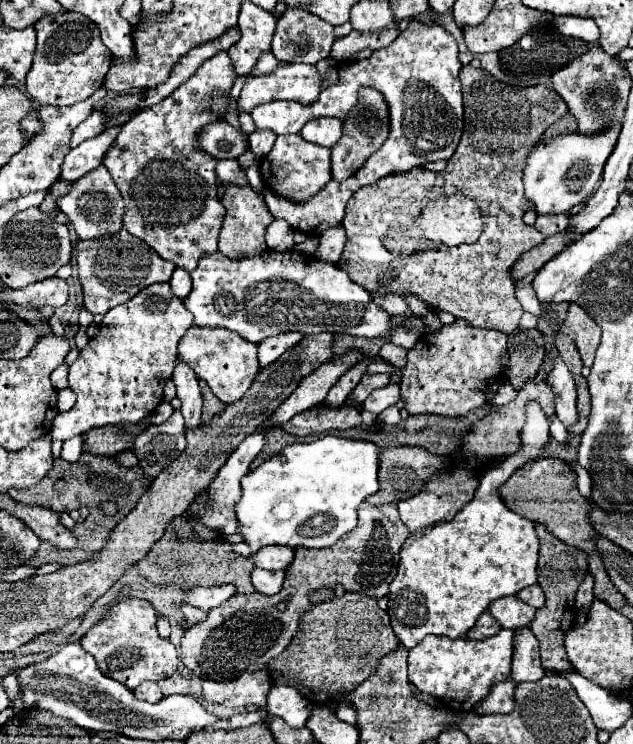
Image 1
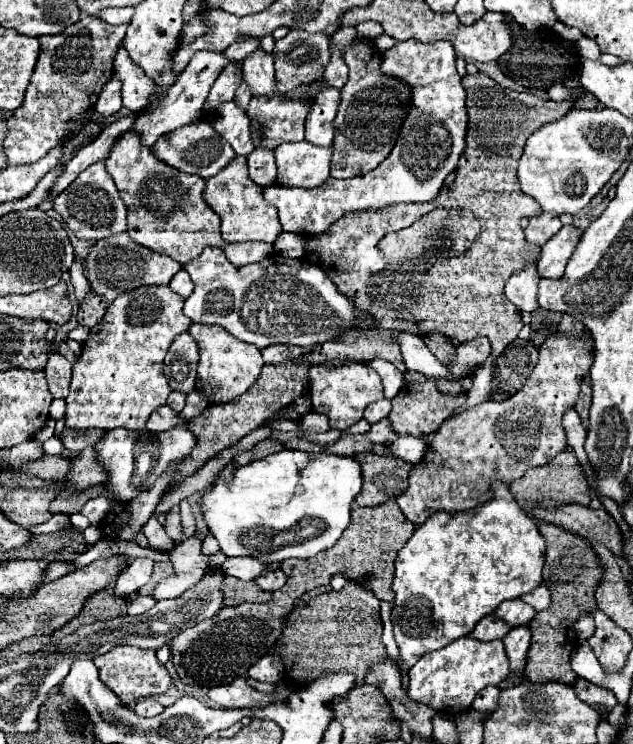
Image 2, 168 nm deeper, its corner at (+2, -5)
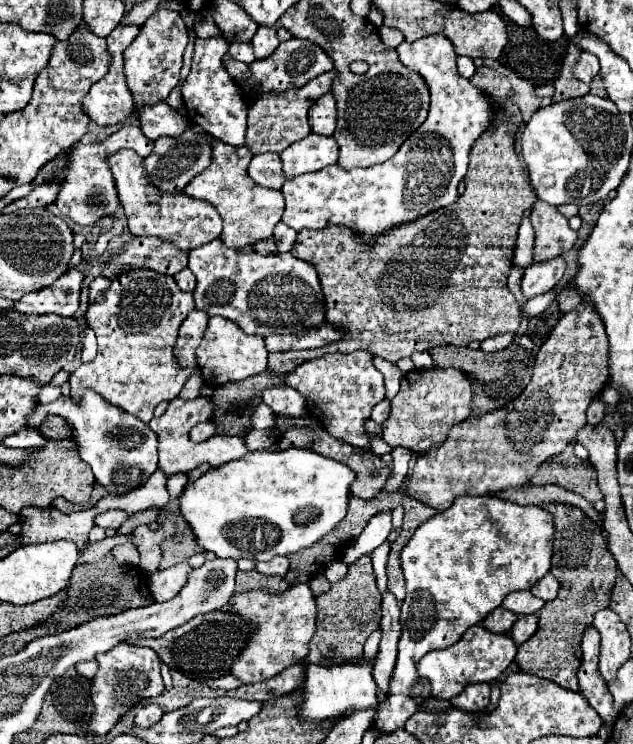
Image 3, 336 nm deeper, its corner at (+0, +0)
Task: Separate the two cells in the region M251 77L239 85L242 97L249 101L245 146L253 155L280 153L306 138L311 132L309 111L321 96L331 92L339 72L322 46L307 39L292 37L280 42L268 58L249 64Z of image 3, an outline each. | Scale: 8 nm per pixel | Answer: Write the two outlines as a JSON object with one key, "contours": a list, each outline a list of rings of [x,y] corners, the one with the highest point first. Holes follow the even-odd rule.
{"contours":[[[[292,37],[289,40],[280,42],[276,51],[268,58],[252,61],[249,64],[251,77],[244,84],[239,85],[242,97],[252,102],[252,99],[264,92],[282,92],[291,88],[307,84],[316,76],[322,75],[334,68],[334,61],[322,46],[307,39]]],[[[335,68],[316,76],[307,84],[291,88],[282,92],[264,92],[252,99],[247,112],[247,129],[245,146],[253,155],[263,152],[280,153],[288,146],[306,138],[311,132],[309,125],[309,111],[321,96],[331,92],[333,82],[338,78],[339,72]]]]}

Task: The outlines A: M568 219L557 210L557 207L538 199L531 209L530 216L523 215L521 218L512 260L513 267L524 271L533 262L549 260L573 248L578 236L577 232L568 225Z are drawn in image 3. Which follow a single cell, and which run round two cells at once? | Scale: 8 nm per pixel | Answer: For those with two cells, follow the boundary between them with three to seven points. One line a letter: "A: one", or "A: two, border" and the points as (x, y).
A: two, border (529, 216), (534, 233), (533, 261)

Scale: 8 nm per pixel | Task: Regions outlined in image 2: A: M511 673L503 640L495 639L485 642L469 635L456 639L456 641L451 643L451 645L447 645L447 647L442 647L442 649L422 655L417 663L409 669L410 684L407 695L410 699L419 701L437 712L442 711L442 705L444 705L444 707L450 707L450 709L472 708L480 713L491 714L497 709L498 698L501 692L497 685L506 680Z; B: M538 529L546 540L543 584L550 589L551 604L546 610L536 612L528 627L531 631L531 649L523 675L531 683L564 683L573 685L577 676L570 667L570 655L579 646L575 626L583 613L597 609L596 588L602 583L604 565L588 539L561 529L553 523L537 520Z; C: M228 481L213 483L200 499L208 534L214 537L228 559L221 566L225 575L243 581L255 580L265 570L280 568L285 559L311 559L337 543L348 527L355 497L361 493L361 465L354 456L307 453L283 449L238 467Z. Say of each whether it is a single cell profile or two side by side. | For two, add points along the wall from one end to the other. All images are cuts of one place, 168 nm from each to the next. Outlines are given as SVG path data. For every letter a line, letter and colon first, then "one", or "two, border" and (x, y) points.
A: two, border (496, 686), (489, 685), (482, 688), (473, 698), (471, 707)
B: one
C: two, border (228, 558), (240, 555), (250, 556), (264, 563), (277, 562), (279, 564)

